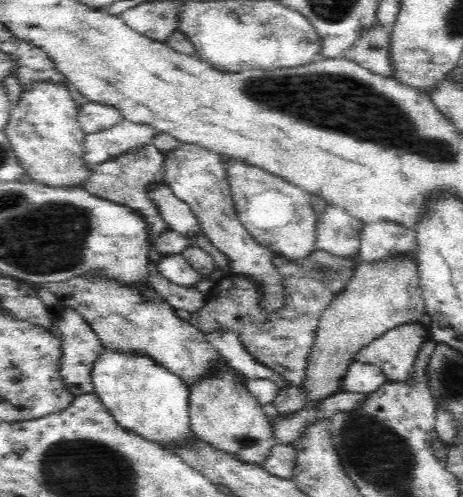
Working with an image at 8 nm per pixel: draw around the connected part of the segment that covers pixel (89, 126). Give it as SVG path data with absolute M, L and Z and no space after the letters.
M89 102L79 115L80 125L87 134L104 131L125 120L123 112L116 107L96 102Z

